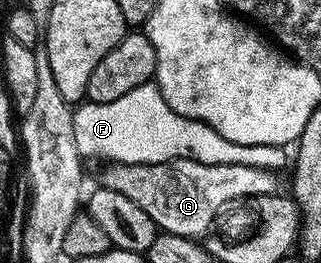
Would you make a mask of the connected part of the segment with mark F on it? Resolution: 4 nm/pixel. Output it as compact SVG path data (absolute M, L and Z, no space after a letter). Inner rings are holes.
M153 82L110 102L82 101L73 111L75 144L82 159L101 158L109 154L109 162L122 166L147 165L169 158L190 158L203 164L262 165L260 146L244 146L229 142L215 128L187 116L179 116L163 100L161 90Z

